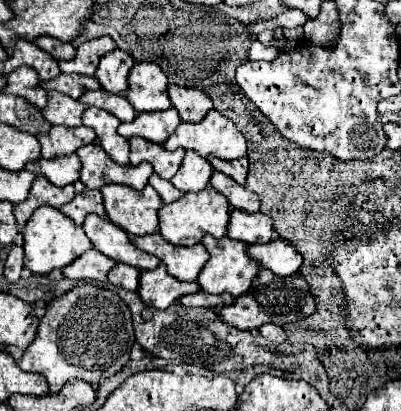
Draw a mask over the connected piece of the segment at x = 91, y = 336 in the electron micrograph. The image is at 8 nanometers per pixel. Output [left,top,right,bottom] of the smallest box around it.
[19,285,135,393]

